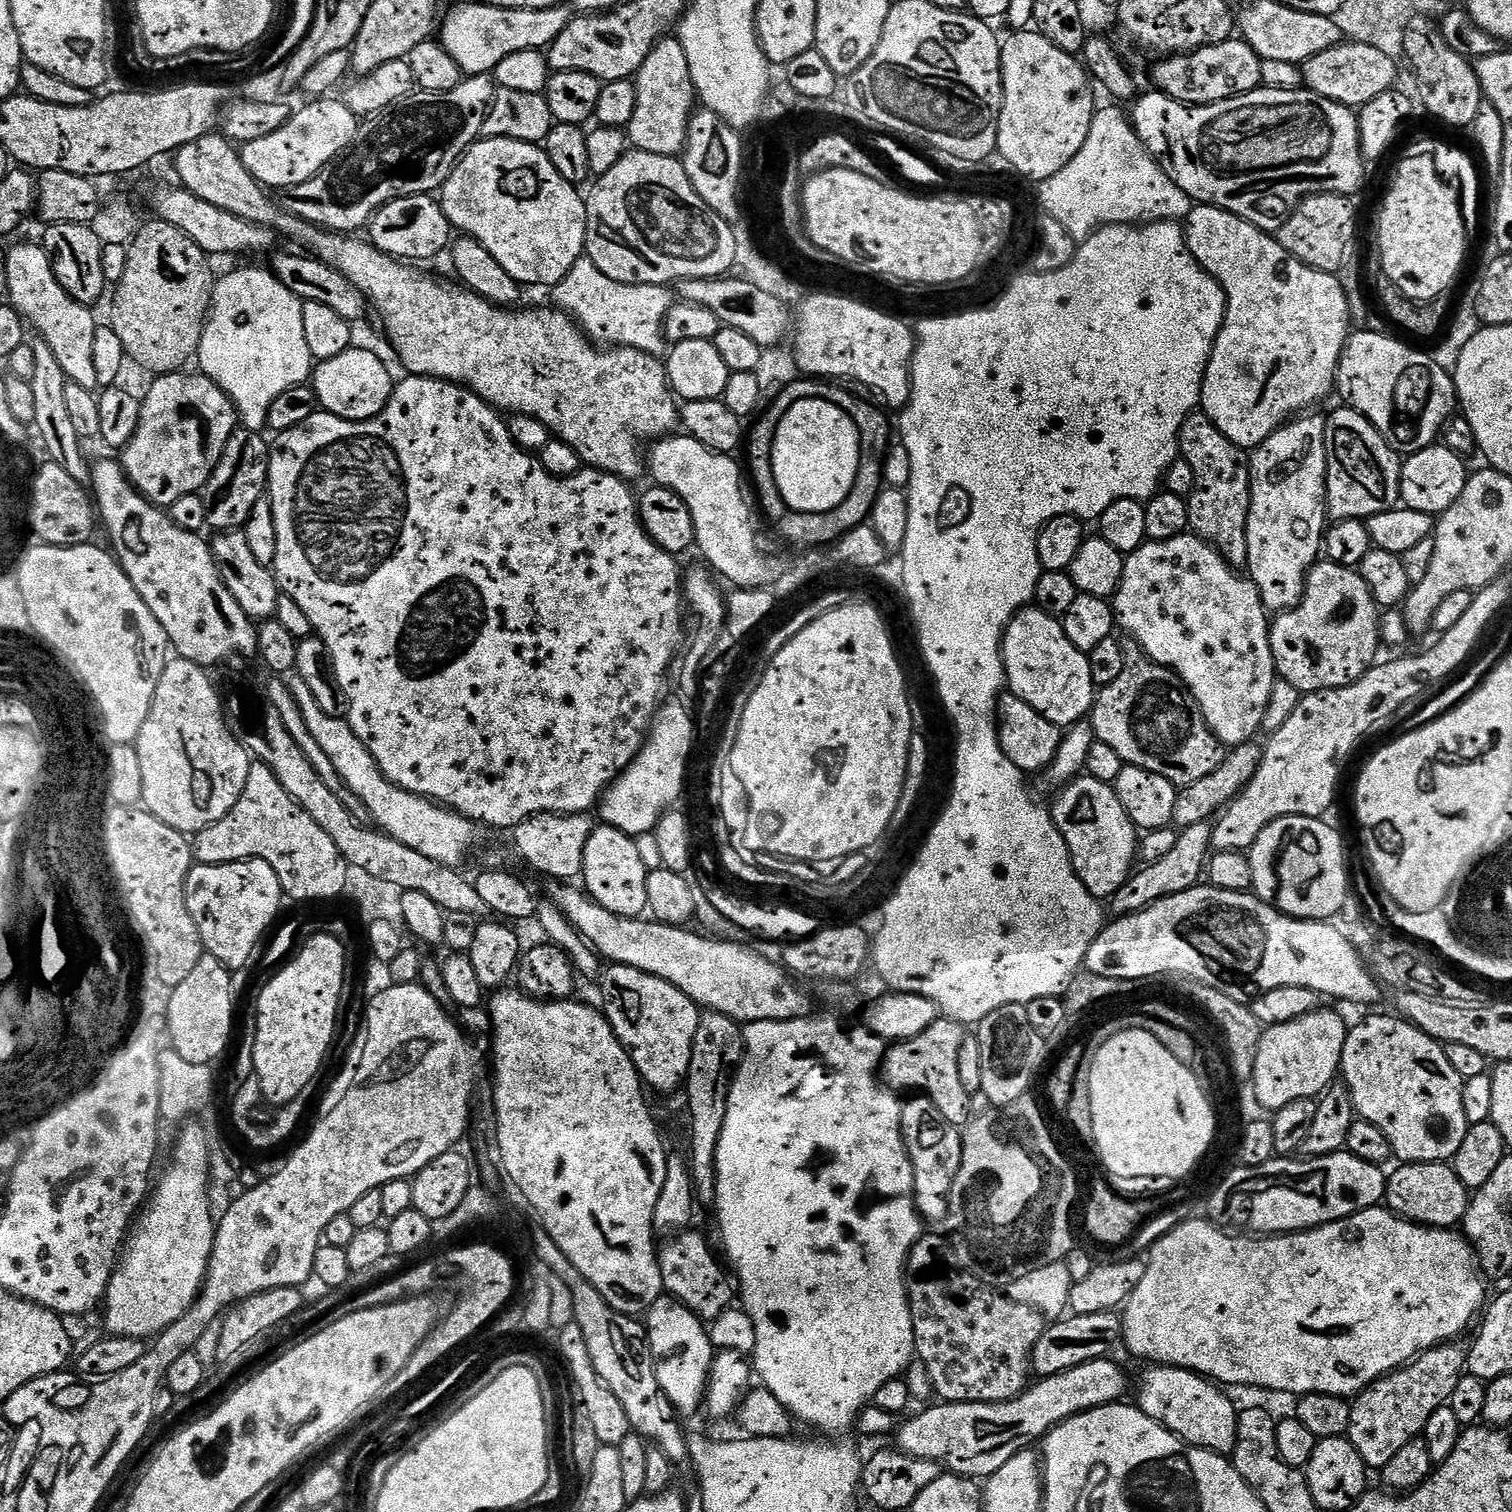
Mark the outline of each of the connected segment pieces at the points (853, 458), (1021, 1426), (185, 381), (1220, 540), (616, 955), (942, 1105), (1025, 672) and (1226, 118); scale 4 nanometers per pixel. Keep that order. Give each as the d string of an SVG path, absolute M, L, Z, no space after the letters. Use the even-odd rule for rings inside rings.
M813 398L798 399L786 411L785 416L781 420L781 424L777 427L776 441L772 448L772 469L774 470L774 478L778 490L782 494L785 505L792 512L828 512L834 510L840 503L847 499L850 490L854 486L854 478L858 474L858 458L860 457L860 438L859 432L855 428L855 424L850 417L845 414L842 408L832 405L830 401L819 400Z
M1112 1358L1091 1360L1035 1382L1025 1387L1021 1396L997 1404L936 1402L933 1408L899 1425L899 1451L916 1460L931 1460L954 1476L987 1478L1006 1466L1014 1454L1031 1449L1035 1440L1043 1441L1057 1424L1079 1412L1117 1403L1124 1392L1124 1372Z
M181 370L179 372L160 374L153 379L150 390L142 398L138 430L134 434L134 438L122 450L122 456L124 456L124 460L122 459L124 473L126 473L129 480L131 480L136 491L141 492L149 502L157 506L171 506L174 502L178 502L178 498L182 498L186 494L190 494L191 492L199 493L201 489L203 489L206 481L210 478L210 474L214 470L218 458L222 458L222 450L226 446L226 442L238 427L236 407L232 404L231 398L229 398L209 376L197 374L195 371L193 371L194 373L188 371L189 370Z
M1197 410L1182 422L1179 459L1190 462L1190 470L1194 470L1196 489L1186 498L1189 529L1207 540L1233 569L1243 569L1248 562L1248 515L1252 501L1249 453L1230 442L1204 411Z
M556 886L552 892L555 907L559 908L563 919L569 920L586 939L592 943L592 948L600 956L605 956L612 964L625 964L631 968L642 970L651 976L670 982L682 994L686 994L701 1009L710 1012L721 1012L731 1020L753 1024L759 1020L792 1020L805 1011L804 996L788 981L789 973L779 963L771 964L764 956L743 948L740 944L731 944L728 940L707 940L696 932L674 924L659 924L651 918L635 916L619 916L610 914L601 904L596 903L591 896L585 894L576 886Z
M941 1018L934 1022L934 1026L922 1030L918 1038L893 1043L889 1047L892 1049L886 1052L886 1072L888 1068L888 1076L893 1080L891 1083L897 1089L916 1088L912 1090L927 1096L938 1110L942 1110L942 1118L946 1118L946 1122L957 1126L967 1125L970 1120L970 1094L966 1086L962 1086L958 1074L958 1050L962 1050L965 1035L966 1029L958 1021Z
M1029 606L1020 609L1016 617L1004 629L1004 675L1007 687L1012 688L1015 699L1026 702L1057 726L1075 726L1091 713L1098 689L1090 678L1090 662L1087 655L1070 638L1066 638L1063 623L1057 617L1046 614L1041 608Z
M1261 86L1255 88L1253 92L1247 92L1241 96L1231 96L1229 100L1223 100L1217 104L1182 104L1172 96L1165 95L1164 92L1153 90L1131 105L1130 123L1136 133L1136 137L1144 143L1144 149L1151 154L1155 160L1162 161L1164 173L1178 186L1182 186L1184 193L1196 204L1212 204L1215 208L1226 210L1243 220L1249 219L1255 208L1260 208L1264 200L1292 200L1303 198L1309 194L1319 194L1322 192L1337 192L1340 196L1357 195L1356 191L1364 184L1364 167L1366 161L1360 152L1360 121L1357 113L1353 109L1347 108L1344 104L1334 102L1330 98L1322 98L1318 94L1307 90L1282 90L1281 88L1269 88Z

